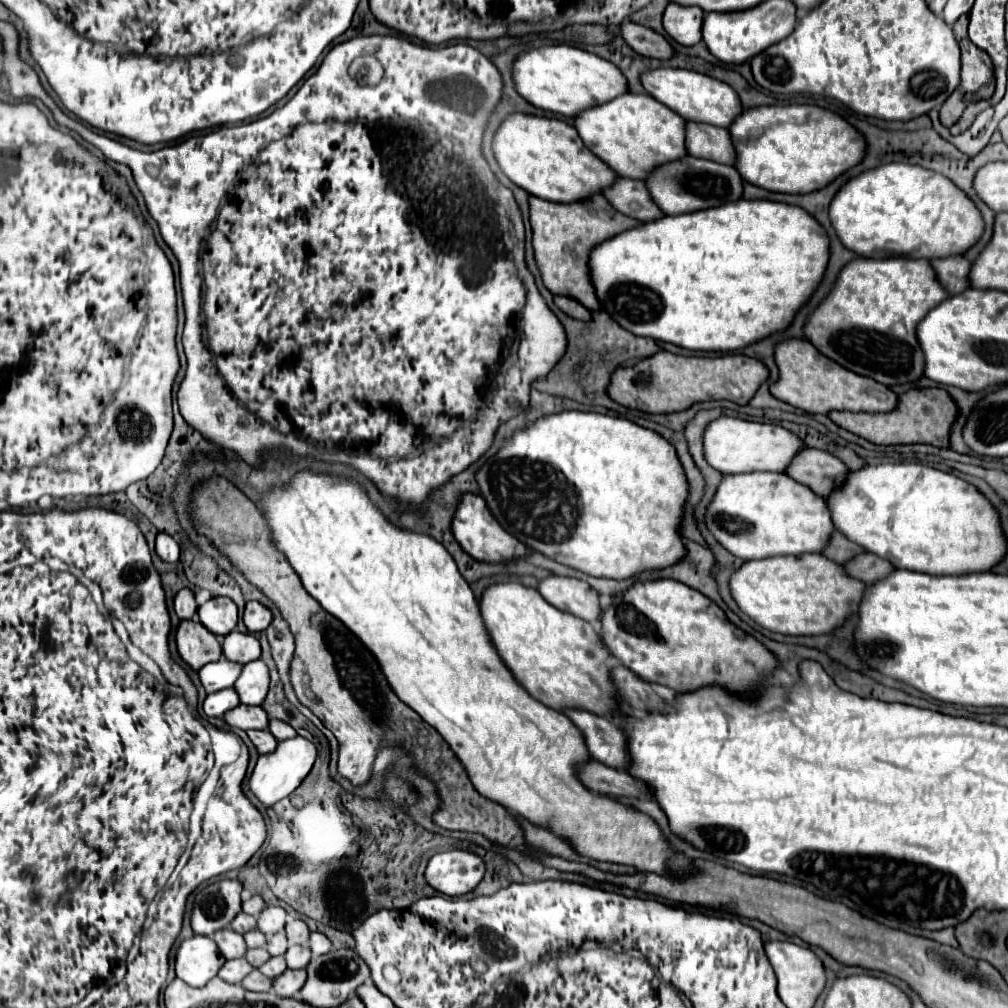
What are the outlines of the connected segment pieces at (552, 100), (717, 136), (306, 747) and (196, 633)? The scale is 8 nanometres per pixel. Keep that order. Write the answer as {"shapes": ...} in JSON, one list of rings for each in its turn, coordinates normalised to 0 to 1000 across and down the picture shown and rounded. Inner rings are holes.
{"shapes":[[[[562,44],[526,48],[514,54],[508,62],[508,81],[512,91],[528,105],[562,117],[569,117],[577,109],[599,103],[623,89],[621,77],[607,62]]],[[[681,121],[681,149],[687,155],[728,163],[728,147],[720,127],[696,121]]],[[[294,730],[294,732],[288,732],[288,734],[282,734],[276,738],[276,742],[270,746],[270,748],[262,748],[256,752],[254,756],[254,762],[246,774],[246,780],[248,780],[248,786],[262,798],[262,800],[270,800],[274,798],[276,794],[288,790],[296,780],[298,776],[304,772],[304,768],[308,766],[310,758],[313,754],[313,740],[300,732],[300,730]]],[[[181,615],[175,625],[175,641],[179,653],[190,663],[198,665],[206,657],[214,657],[220,651],[218,639],[198,617]]]]}

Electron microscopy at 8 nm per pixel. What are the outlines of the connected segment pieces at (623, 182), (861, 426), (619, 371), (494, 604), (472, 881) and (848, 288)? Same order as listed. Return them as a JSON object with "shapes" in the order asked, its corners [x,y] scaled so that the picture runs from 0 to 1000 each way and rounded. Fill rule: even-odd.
{"shapes":[[[[613,175],[609,179],[609,183],[605,183],[603,187],[597,188],[597,192],[613,210],[617,210],[629,218],[643,220],[643,218],[651,218],[651,216],[659,214],[655,210],[655,206],[643,194],[637,179]]],[[[905,385],[891,393],[891,401],[883,409],[823,409],[827,421],[833,425],[851,431],[867,440],[927,440],[933,444],[940,444],[940,431],[942,423],[948,415],[948,401],[935,385]]],[[[655,347],[649,353],[643,353],[629,363],[611,365],[605,373],[601,391],[609,399],[613,399],[621,405],[655,411],[655,409],[681,407],[688,399],[696,399],[696,397],[724,395],[724,391],[718,387],[720,377],[730,381],[736,387],[734,401],[740,401],[750,391],[752,383],[760,375],[762,375],[762,367],[758,365],[758,361],[744,353],[736,353],[736,351],[720,351],[720,353],[710,353],[710,355],[673,353],[673,351],[667,351],[661,347]],[[661,387],[663,387],[663,397],[661,397]]],[[[498,577],[498,579],[490,579],[488,583],[482,583],[476,593],[476,607],[478,607],[480,621],[488,633],[488,639],[490,639],[494,651],[498,653],[502,663],[508,667],[510,675],[516,681],[520,681],[520,685],[528,692],[532,692],[534,696],[538,696],[550,704],[581,702],[593,710],[601,710],[601,712],[607,712],[609,706],[617,704],[609,696],[609,681],[603,671],[605,663],[603,663],[601,655],[605,649],[599,643],[595,629],[591,627],[591,623],[585,617],[550,603],[536,591],[534,585],[522,583],[516,577]]],[[[446,843],[429,849],[421,869],[431,883],[442,889],[458,889],[478,873],[480,855],[468,845]]],[[[895,254],[883,256],[847,256],[833,268],[827,286],[802,313],[798,321],[798,333],[804,337],[812,349],[819,355],[835,361],[837,365],[867,375],[879,383],[907,379],[915,373],[915,347],[909,337],[909,321],[919,313],[919,310],[931,304],[940,292],[931,282],[927,268],[921,258],[905,258]]]]}

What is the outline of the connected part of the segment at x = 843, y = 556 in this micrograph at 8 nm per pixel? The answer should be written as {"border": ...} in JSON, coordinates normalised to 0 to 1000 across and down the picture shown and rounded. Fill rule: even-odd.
{"border":[[[829,526],[829,528],[823,530],[823,534],[821,534],[821,538],[819,538],[819,544],[815,544],[813,550],[819,552],[821,556],[827,556],[827,558],[835,560],[835,558],[843,556],[847,550],[853,550],[853,548],[857,548],[857,544],[853,544],[851,540],[847,542],[841,534],[837,534],[837,532]]]}

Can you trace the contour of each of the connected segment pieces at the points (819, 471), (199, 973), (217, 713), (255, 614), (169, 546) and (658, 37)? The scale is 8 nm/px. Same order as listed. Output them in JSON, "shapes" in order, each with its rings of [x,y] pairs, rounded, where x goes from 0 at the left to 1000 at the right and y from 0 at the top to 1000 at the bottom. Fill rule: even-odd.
{"shapes":[[[[796,444],[780,464],[782,472],[817,494],[827,486],[827,482],[835,480],[839,468],[841,464],[837,462],[837,458],[810,444]]],[[[206,929],[185,931],[175,942],[175,968],[192,980],[200,980],[212,970],[220,956],[222,950]]],[[[224,683],[224,685],[204,690],[202,708],[208,712],[220,712],[222,706],[226,706],[228,702],[234,702],[236,698],[238,698],[238,694],[236,694],[236,688],[232,687],[232,683]]],[[[244,597],[242,619],[248,627],[260,627],[268,621],[268,617],[270,617],[270,609],[264,601],[260,601],[258,597]]],[[[159,528],[159,530],[155,532],[155,550],[159,552],[161,558],[169,558],[169,560],[177,558],[177,552],[179,552],[177,538],[175,538],[171,532]]],[[[619,20],[615,24],[615,36],[621,40],[621,44],[625,44],[625,48],[629,48],[637,56],[663,60],[669,54],[667,46],[663,44],[663,40],[657,34],[653,34],[645,28],[633,26],[625,20]]]]}

